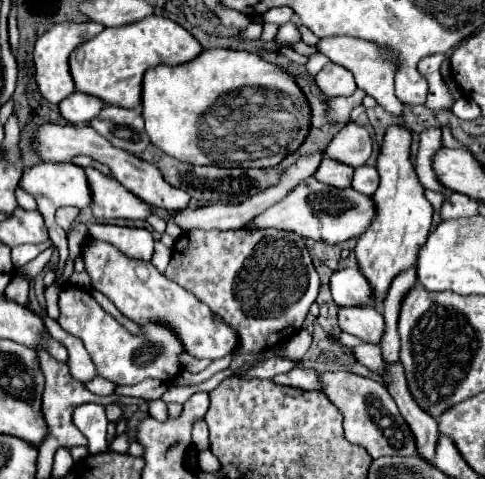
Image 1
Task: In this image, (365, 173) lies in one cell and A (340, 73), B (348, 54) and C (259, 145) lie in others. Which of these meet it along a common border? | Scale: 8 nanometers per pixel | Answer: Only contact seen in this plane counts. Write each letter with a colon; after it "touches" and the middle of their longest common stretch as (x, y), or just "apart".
A: apart
B: apart
C: apart

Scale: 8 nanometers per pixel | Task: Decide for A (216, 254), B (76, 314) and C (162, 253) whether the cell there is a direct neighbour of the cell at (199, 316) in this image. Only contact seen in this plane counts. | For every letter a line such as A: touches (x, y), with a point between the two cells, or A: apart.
A: touches (207, 306)
B: touches (168, 329)
C: touches (156, 268)

